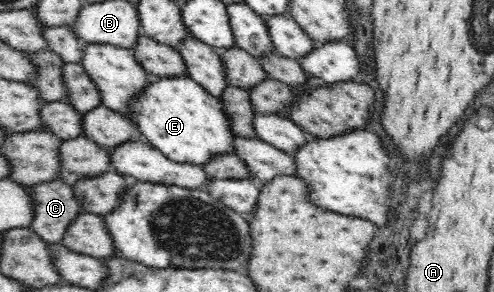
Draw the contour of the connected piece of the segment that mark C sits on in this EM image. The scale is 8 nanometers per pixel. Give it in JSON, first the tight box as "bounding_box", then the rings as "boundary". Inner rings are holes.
{"bounding_box":[28,181,84,242],"boundary":[[[64,181],[40,182],[28,187],[28,193],[32,197],[35,206],[35,215],[30,222],[30,229],[36,232],[46,242],[61,242],[66,228],[76,220],[76,216],[83,214],[84,208],[76,201],[74,189]]]}

